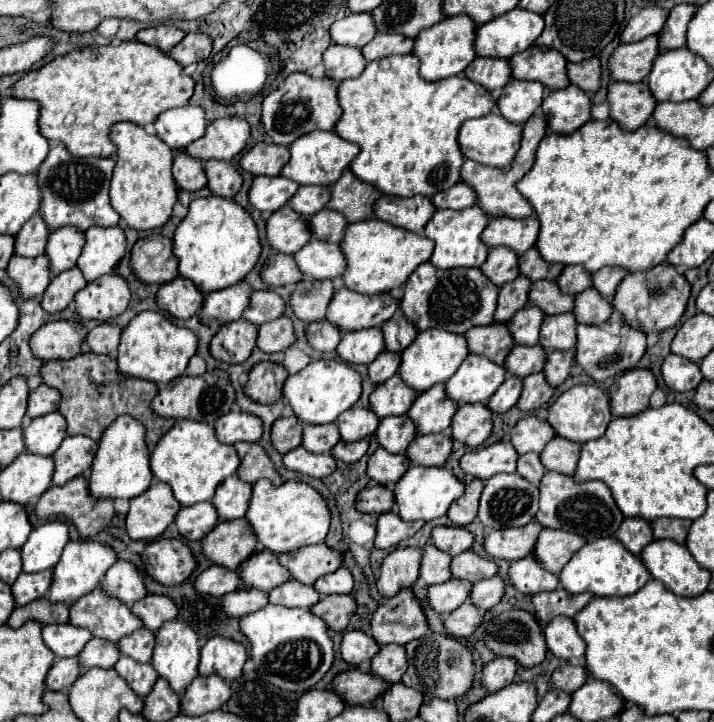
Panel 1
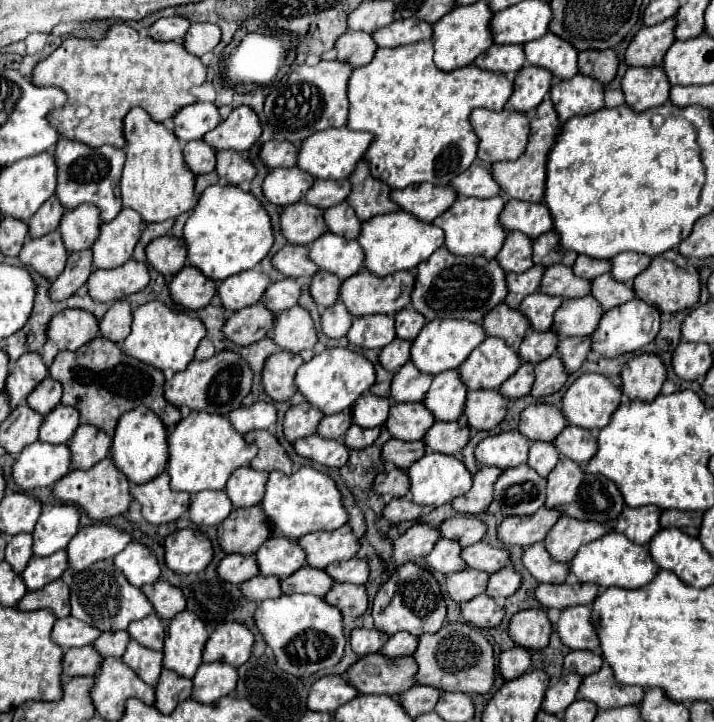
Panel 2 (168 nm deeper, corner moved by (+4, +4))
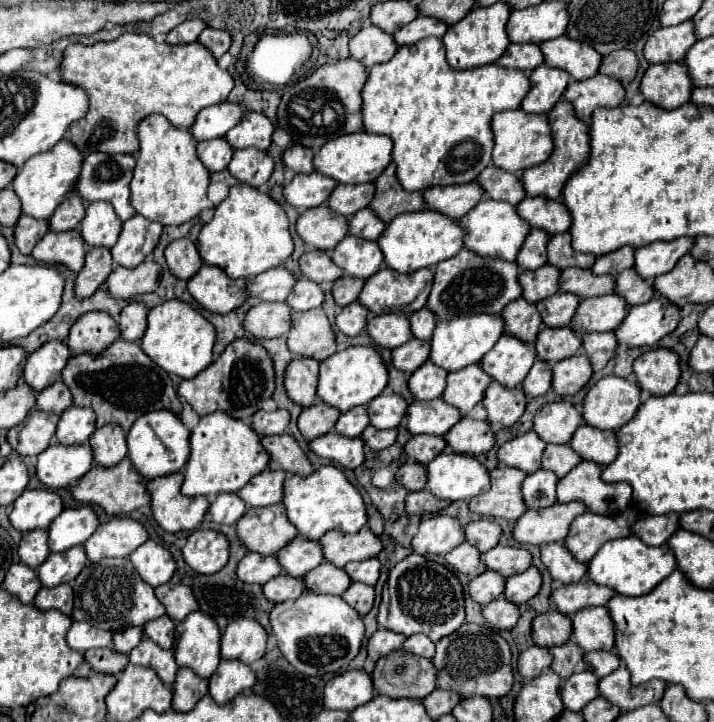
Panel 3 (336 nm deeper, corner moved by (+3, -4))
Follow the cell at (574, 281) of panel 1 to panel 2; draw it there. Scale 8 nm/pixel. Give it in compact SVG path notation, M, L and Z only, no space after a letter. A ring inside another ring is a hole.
M579 255L575 265L573 265L573 271L583 279L595 279L601 273L609 273L611 265L609 265L609 261L593 261L593 257L581 257Z

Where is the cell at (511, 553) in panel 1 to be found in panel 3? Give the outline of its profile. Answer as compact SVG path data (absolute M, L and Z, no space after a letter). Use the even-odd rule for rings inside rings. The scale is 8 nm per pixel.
M554 503L550 509L526 511L514 525L512 537L520 545L538 545L544 547L548 543L564 541L570 523L574 517L582 515L586 507L582 503Z

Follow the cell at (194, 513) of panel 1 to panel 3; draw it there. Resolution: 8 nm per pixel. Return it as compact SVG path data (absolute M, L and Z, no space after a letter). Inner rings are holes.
M220 493L208 509L208 515L212 519L212 523L218 525L234 525L238 521L238 517L242 517L242 513L246 513L246 505L242 503L242 499L234 493Z

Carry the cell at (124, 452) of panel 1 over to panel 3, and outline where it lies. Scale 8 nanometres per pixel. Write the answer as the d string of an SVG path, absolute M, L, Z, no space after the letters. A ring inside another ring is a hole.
M170 411L146 413L134 421L126 435L128 459L144 479L180 473L182 465L186 465L186 445L188 445L186 437L190 437L190 431L182 425L182 421L174 413Z

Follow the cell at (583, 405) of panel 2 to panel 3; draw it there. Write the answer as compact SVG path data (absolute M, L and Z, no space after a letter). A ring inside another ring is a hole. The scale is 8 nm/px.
M602 377L592 385L582 403L582 419L586 425L600 431L616 431L640 405L640 389L620 377Z

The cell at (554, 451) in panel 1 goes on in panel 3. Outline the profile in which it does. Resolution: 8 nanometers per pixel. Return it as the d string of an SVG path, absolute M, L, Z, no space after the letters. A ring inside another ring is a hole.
M580 425L572 439L570 439L570 447L584 459L584 461L594 461L598 463L602 469L614 461L618 445L616 445L616 435L614 431L610 433L602 433L602 431L594 431L590 429L590 425Z

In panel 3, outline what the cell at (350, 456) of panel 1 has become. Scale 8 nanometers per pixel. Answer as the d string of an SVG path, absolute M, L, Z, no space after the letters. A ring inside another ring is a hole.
M366 427L360 435L360 439L372 449L372 451L382 451L386 447L390 447L394 441L396 441L396 435L398 431L396 429L386 429L386 431L378 431L374 427Z

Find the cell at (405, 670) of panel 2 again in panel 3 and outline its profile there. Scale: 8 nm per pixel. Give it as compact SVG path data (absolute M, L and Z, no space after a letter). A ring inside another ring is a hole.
M402 649L382 657L370 677L374 691L392 699L424 699L436 687L430 659L422 659Z

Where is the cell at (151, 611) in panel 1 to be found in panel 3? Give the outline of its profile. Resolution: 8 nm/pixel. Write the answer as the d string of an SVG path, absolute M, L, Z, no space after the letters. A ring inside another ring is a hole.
M166 583L154 589L158 601L166 607L166 615L174 621L180 623L188 613L198 611L198 603L194 601L194 595L190 593L190 587L182 583Z

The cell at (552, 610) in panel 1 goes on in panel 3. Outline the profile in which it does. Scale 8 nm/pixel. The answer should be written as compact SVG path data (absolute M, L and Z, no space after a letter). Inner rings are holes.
M578 581L574 585L556 587L552 591L552 595L550 595L550 601L556 605L556 609L562 615L572 617L582 607L606 605L612 595L614 595L614 589L606 589L602 585L594 585L592 581Z

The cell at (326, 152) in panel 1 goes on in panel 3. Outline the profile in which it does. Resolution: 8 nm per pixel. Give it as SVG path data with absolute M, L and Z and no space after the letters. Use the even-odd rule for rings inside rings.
M364 131L340 135L330 141L326 141L314 155L314 171L320 175L326 175L338 183L356 185L356 183L370 183L386 165L390 163L392 153L392 141L386 135L366 135Z

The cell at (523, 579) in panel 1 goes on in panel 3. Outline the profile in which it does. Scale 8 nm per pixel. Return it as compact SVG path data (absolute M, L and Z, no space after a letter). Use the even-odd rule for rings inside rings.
M550 543L542 547L540 559L548 569L550 577L564 585L578 583L586 575L586 565L580 561L574 561L562 543Z

